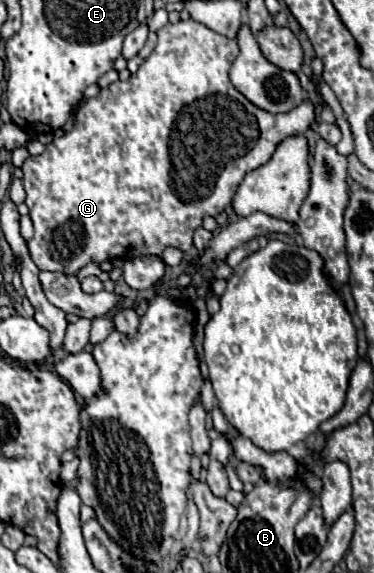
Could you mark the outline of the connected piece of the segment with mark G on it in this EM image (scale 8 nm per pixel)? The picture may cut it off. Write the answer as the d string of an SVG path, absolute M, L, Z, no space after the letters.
M181 20L177 24L165 24L157 34L159 34L159 42L157 42L155 50L151 52L149 58L143 60L139 70L129 80L125 80L125 82L117 80L111 86L103 88L99 92L99 96L89 98L83 104L83 108L77 112L75 128L71 132L55 138L51 144L47 144L43 154L29 156L25 160L25 164L21 166L21 170L23 170L21 182L23 182L25 194L27 194L25 204L29 208L29 216L31 216L33 228L35 228L35 236L29 242L29 252L31 252L31 260L37 264L39 270L77 274L89 262L101 264L101 262L113 260L113 258L129 260L129 258L135 258L135 256L151 256L151 254L161 256L167 246L179 248L183 252L191 250L193 230L203 224L205 216L215 218L219 212L223 212L225 208L231 206L231 198L233 198L239 182L247 174L247 170L255 170L261 164L265 164L271 158L271 154L275 152L275 146L283 138L287 138L291 134L303 134L311 126L315 116L321 112L321 106L317 104L317 100L307 100L307 98L297 108L283 112L283 114L271 114L271 112L251 104L239 90L235 90L235 86L229 80L229 68L239 54L237 42L209 30L207 26L203 26L195 20Z

